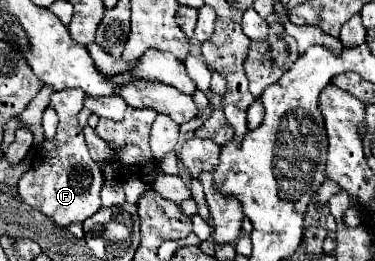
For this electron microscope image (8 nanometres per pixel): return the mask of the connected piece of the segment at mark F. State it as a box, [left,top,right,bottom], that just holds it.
[18,88,104,226]

